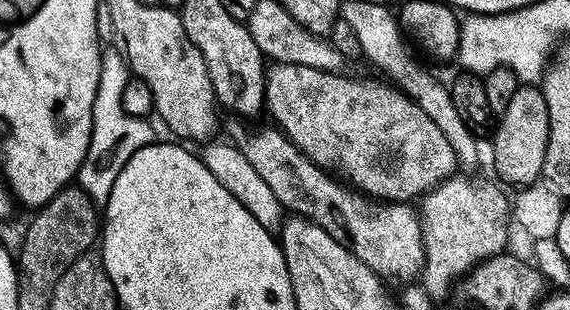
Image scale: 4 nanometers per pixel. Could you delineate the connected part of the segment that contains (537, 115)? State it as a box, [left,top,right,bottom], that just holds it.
[492,85,550,189]

